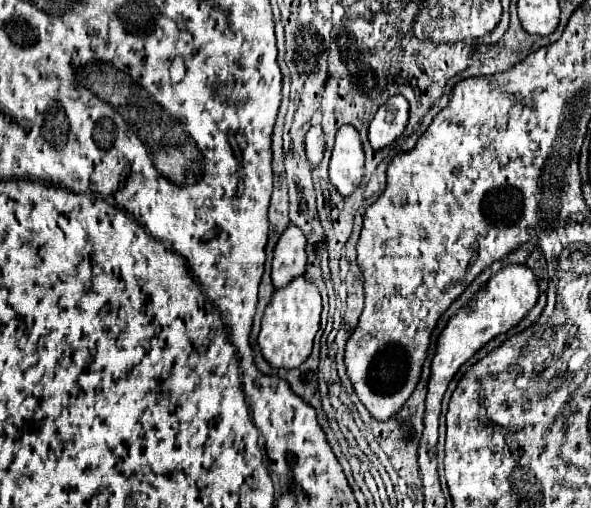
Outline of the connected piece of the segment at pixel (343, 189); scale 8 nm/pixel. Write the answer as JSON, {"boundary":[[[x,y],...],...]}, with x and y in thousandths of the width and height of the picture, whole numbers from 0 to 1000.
{"boundary":[[[579,246],[569,262],[562,313],[558,313],[558,356],[575,384],[596,384],[613,356],[616,297],[609,266],[599,250]]]}

